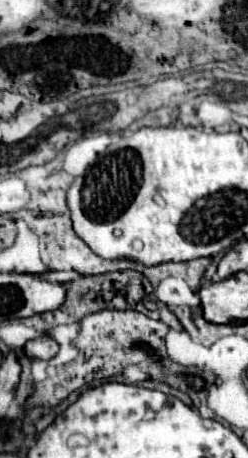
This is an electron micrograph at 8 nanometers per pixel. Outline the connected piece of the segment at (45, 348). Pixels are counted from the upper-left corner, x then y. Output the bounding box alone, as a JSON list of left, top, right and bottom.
[24,337,58,361]

